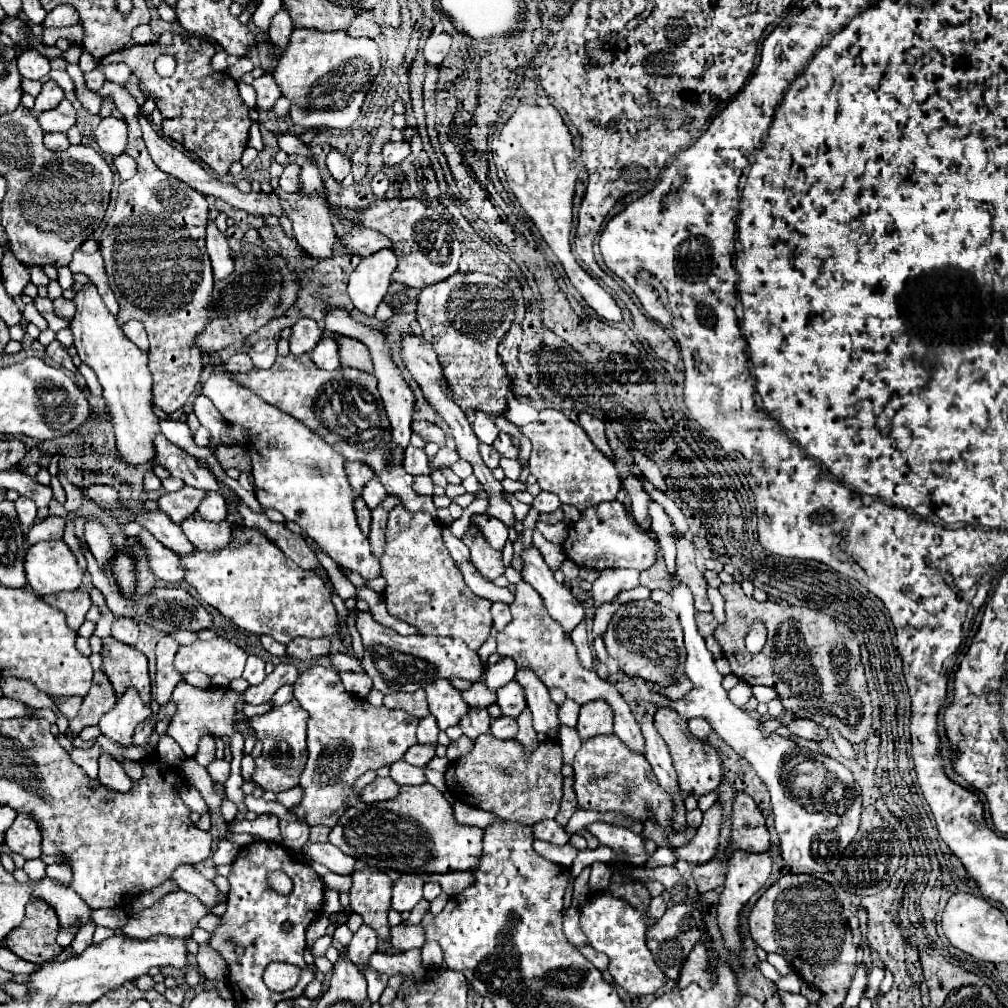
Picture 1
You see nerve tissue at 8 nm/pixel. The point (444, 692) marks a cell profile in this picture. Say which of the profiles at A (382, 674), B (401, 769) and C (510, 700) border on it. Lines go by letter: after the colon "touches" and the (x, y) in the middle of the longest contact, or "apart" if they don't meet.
A: touches (436, 680)
B: apart
C: apart

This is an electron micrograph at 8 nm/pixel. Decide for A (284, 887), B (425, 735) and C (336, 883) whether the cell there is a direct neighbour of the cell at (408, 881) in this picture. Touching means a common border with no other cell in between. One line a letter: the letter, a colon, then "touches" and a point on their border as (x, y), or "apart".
A: apart
B: apart
C: apart

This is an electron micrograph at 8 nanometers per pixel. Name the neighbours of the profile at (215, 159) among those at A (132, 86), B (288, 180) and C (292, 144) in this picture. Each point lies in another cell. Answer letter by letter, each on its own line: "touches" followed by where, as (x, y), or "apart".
A: touches (139, 85)
B: apart
C: apart

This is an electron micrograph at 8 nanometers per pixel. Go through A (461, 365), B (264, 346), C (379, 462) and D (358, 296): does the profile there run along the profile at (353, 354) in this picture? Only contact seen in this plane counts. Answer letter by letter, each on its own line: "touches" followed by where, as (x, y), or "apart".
A: apart
B: apart
C: touches (357, 369)
D: apart

